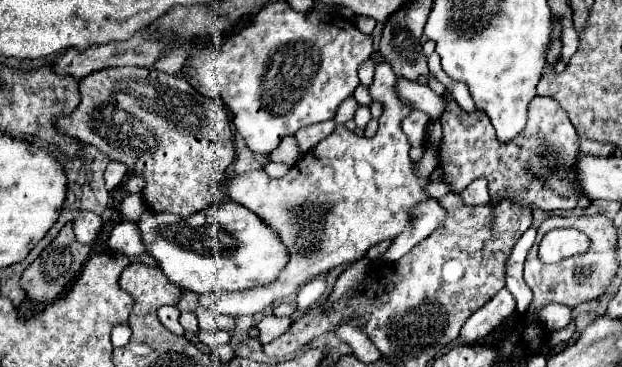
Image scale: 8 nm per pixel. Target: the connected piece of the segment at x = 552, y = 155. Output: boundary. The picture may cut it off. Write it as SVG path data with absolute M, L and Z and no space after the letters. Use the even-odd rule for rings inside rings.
M537 96L529 106L527 130L523 130L513 146L503 146L495 138L495 130L485 116L485 112L467 114L455 100L447 100L447 110L441 116L443 140L441 140L441 168L447 172L447 182L460 194L473 180L487 178L491 202L509 198L523 206L533 206L541 210L571 210L577 206L587 206L589 200L583 198L571 184L571 164L575 162L577 132L569 122L567 114L553 98ZM523 162L529 162L535 170L535 178L525 174Z

